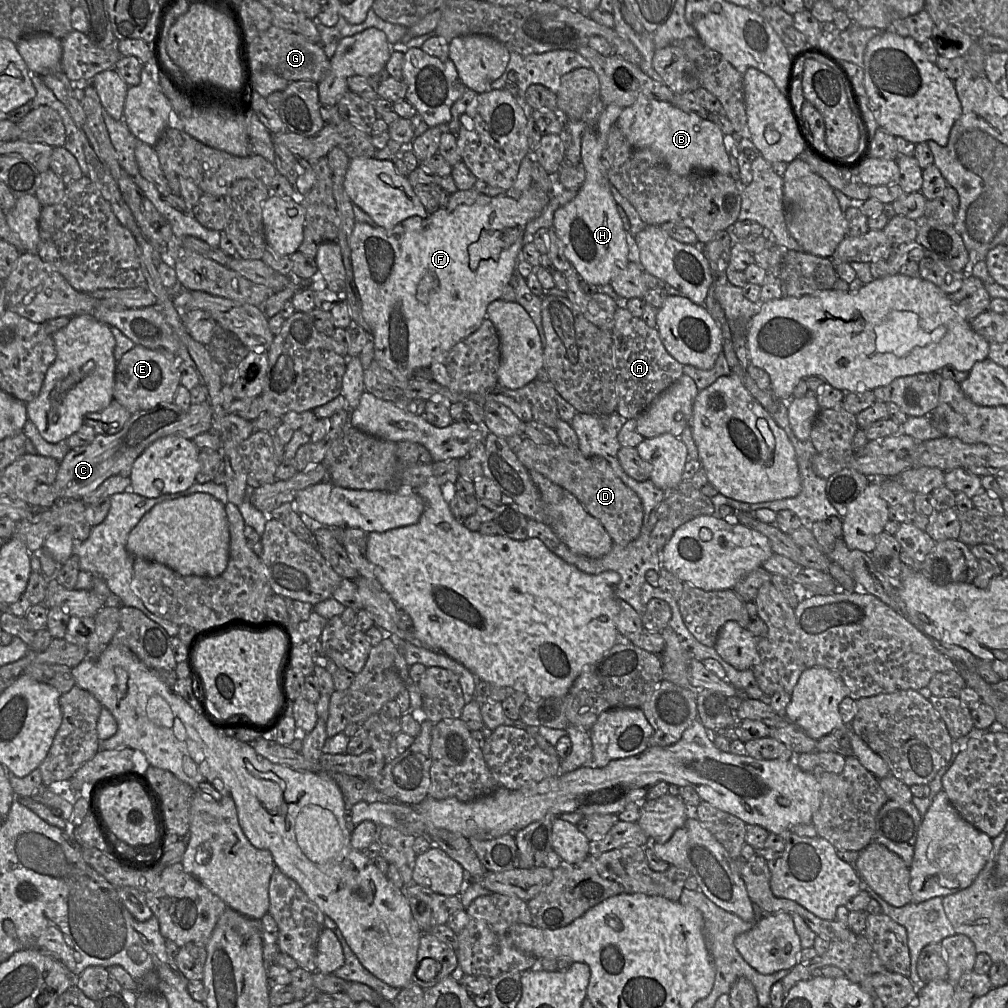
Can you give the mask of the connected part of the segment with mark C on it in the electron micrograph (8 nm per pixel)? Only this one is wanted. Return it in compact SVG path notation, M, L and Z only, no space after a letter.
M207 401L191 404L188 411L169 403L133 413L119 432L96 435L90 444L70 449L59 464L54 493L58 500L82 499L112 476L129 477L135 460L154 441L171 435L192 440L211 428L212 409Z

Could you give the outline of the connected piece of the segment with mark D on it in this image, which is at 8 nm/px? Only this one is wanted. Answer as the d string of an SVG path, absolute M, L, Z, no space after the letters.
M524 437L516 455L529 471L539 472L575 496L585 509L599 520L613 543L627 545L639 536L643 522L642 502L638 495L617 477L604 458L586 457L579 449L572 449L563 444L537 444L528 437Z

